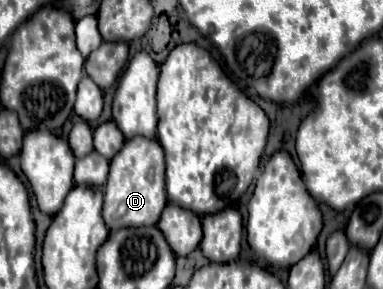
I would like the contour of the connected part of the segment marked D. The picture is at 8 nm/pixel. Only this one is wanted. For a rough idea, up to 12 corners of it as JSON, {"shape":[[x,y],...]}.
{"shape":[[134,136],[110,160],[110,230],[156,224],[166,206],[164,152]]}

